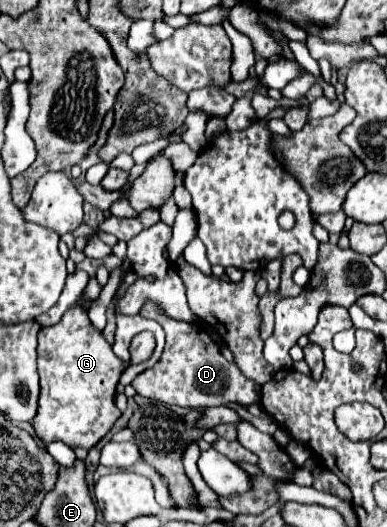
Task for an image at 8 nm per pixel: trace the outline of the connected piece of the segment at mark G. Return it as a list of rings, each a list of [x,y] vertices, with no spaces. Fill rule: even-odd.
[[[91,278],[83,298],[69,312],[63,314],[61,322],[39,330],[39,376],[41,396],[39,410],[33,418],[35,436],[41,442],[63,442],[69,448],[91,450],[117,422],[121,416],[115,406],[115,388],[121,372],[129,366],[117,358],[105,336],[91,324],[83,300],[97,298],[101,286],[97,278]]]

